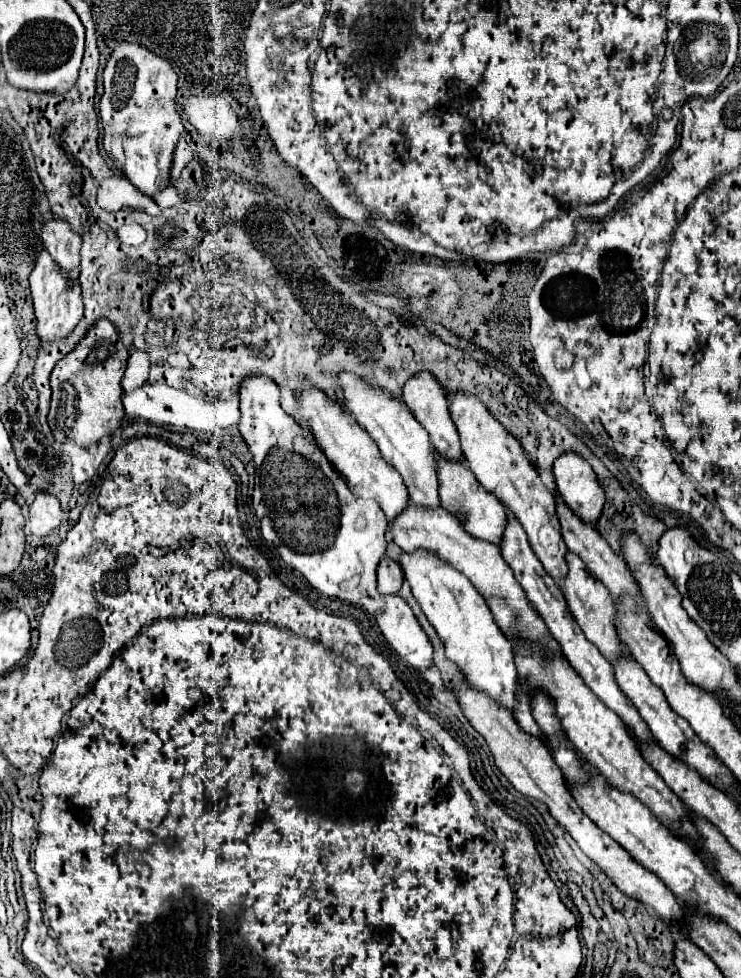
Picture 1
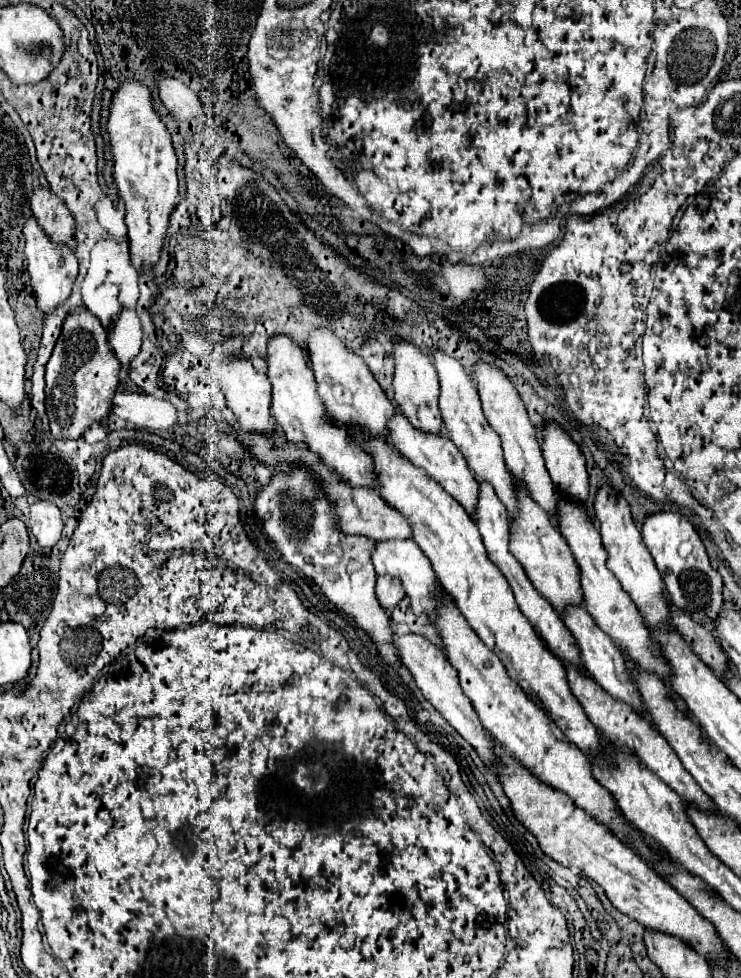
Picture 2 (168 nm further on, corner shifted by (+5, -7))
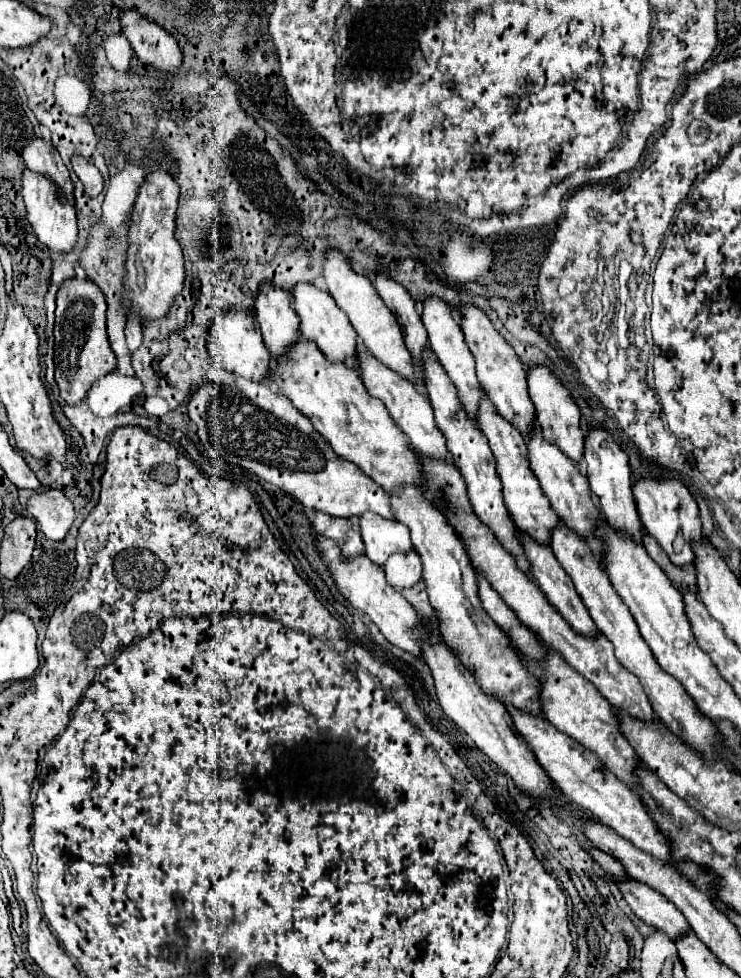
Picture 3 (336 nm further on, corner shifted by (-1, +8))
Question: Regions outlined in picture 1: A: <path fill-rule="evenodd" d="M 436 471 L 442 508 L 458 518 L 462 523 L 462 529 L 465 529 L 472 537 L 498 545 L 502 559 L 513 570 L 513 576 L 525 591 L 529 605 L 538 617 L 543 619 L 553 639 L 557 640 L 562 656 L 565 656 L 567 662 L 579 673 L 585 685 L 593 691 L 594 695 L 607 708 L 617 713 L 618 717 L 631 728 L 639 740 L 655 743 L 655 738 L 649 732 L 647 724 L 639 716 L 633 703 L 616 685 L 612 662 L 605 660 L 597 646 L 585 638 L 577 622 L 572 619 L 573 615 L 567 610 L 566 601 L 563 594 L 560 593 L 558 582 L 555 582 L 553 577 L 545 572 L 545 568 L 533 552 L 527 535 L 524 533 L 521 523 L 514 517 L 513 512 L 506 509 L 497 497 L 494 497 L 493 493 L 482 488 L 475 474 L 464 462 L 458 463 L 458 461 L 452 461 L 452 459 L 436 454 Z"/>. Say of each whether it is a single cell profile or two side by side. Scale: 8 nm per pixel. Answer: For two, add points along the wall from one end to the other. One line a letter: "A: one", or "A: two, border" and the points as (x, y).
A: two, border (507, 509), (505, 511), (504, 529), (498, 546)

